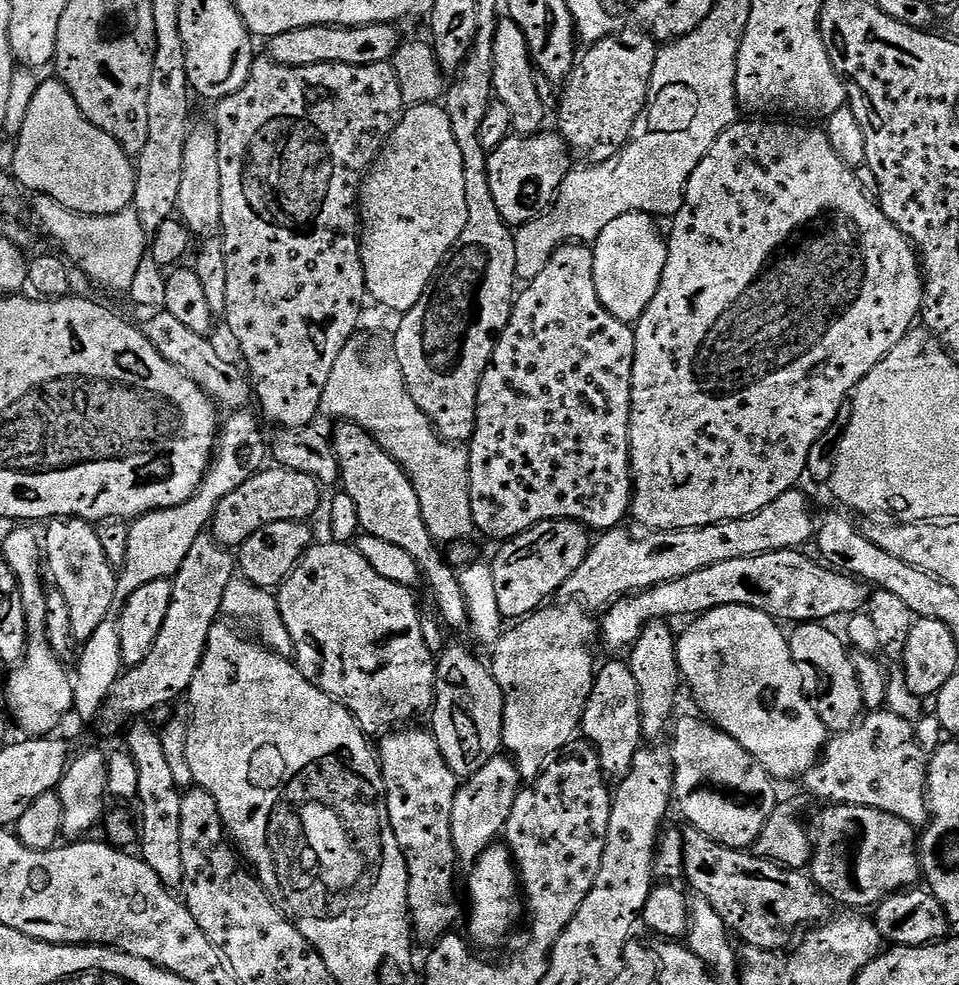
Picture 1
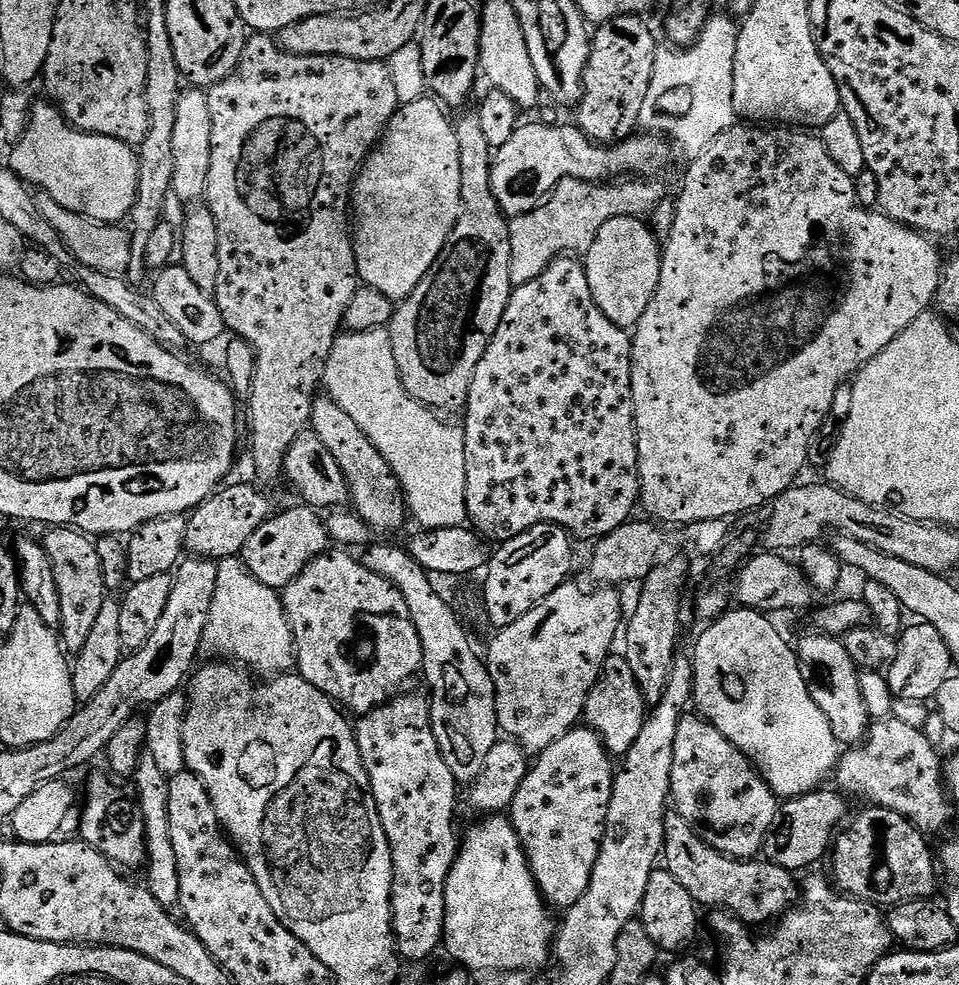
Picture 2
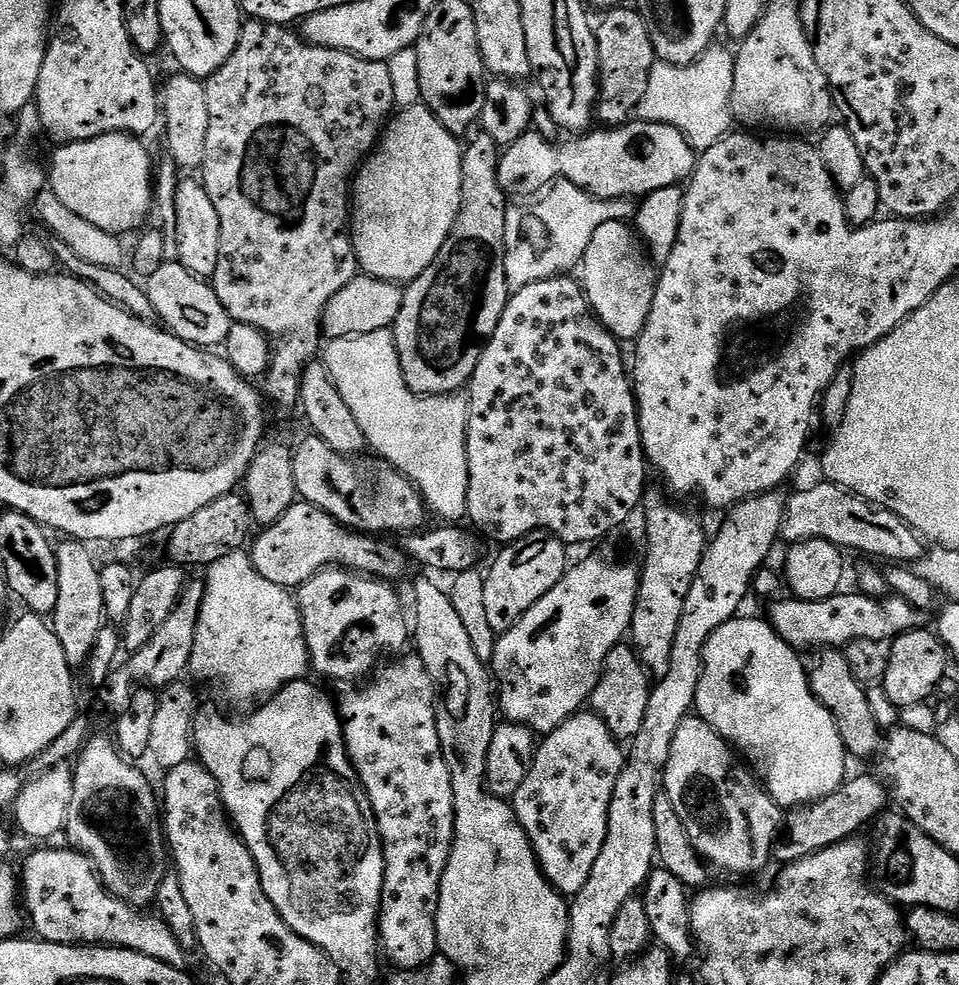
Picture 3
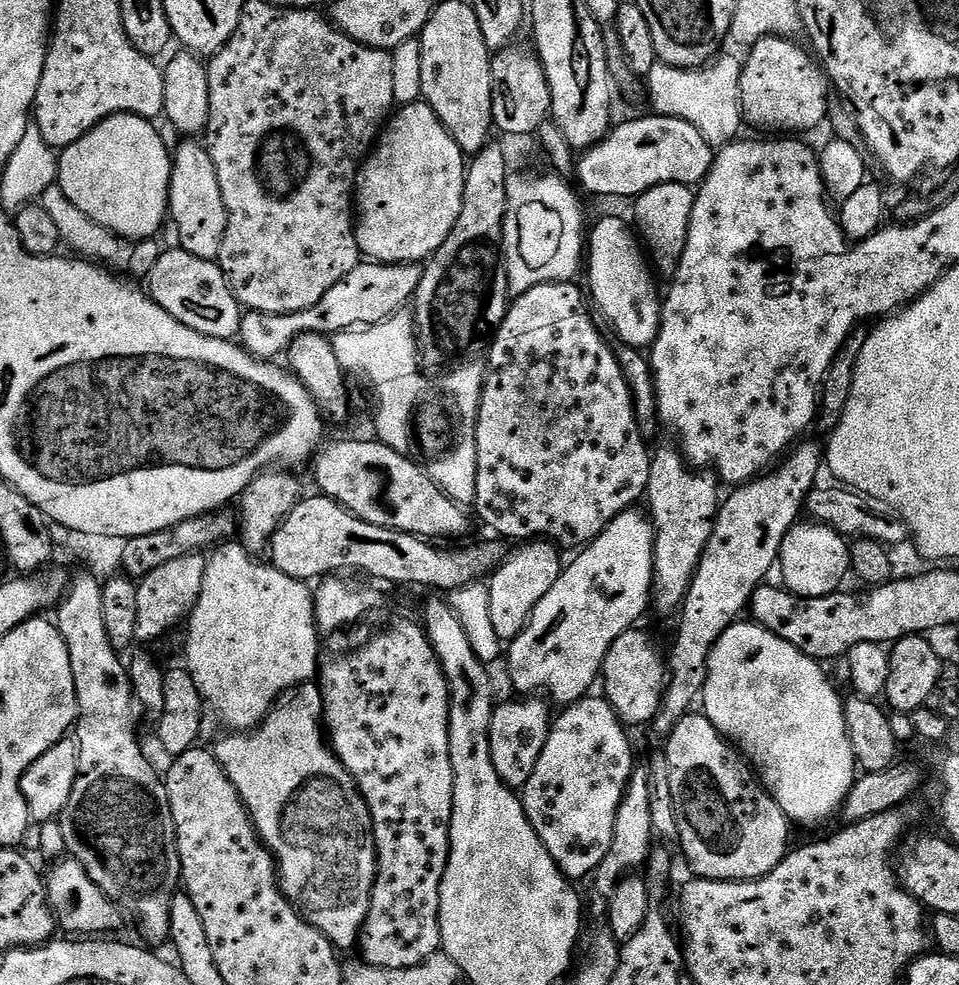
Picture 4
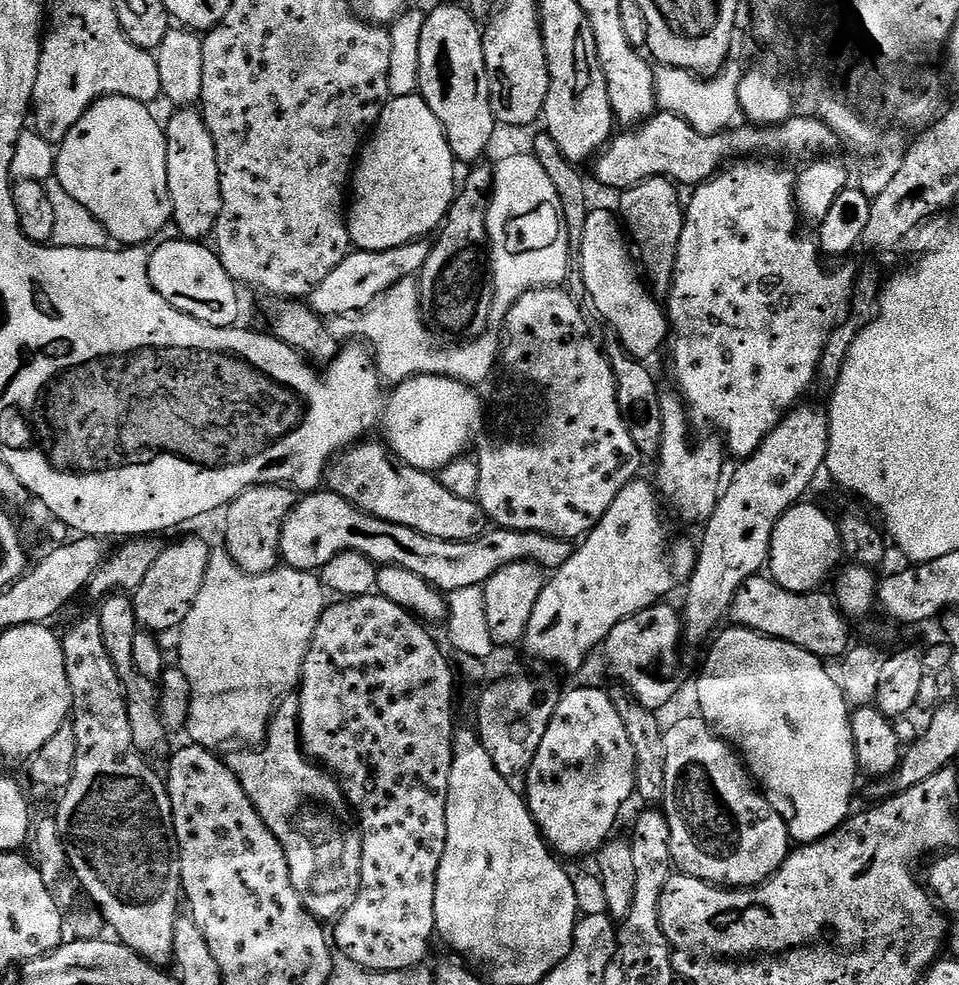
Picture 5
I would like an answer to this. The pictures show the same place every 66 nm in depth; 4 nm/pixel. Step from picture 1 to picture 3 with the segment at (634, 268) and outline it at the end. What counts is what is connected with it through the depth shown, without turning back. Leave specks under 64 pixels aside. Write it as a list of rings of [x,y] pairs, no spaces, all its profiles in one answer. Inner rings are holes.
[[[607,220],[605,224],[598,226],[598,230],[594,230],[594,238],[590,238],[590,246],[586,246],[586,254],[582,261],[583,268],[582,287],[596,317],[617,340],[621,342],[635,341],[642,334],[648,321],[658,279],[657,265],[646,251],[641,237],[625,221]]]

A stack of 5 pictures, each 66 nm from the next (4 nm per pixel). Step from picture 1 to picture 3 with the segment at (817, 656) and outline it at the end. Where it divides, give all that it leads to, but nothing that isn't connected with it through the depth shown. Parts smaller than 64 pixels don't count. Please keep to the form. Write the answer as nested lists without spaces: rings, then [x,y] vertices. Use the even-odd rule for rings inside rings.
[[[824,650],[819,653],[816,665],[810,668],[812,692],[825,704],[838,726],[838,734],[844,743],[844,751],[849,757],[872,756],[881,751],[882,729],[874,722],[874,714],[870,710],[868,693],[865,685],[856,679],[850,670],[850,662],[843,651]]]

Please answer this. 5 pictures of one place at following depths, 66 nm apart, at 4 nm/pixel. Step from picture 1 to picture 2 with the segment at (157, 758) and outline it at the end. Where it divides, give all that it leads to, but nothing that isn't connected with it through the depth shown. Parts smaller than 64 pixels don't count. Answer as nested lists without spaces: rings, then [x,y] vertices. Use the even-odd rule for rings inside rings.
[[[151,758],[141,759],[135,772],[134,782],[138,795],[138,803],[144,814],[148,834],[148,859],[146,861],[147,883],[165,908],[172,910],[180,904],[180,871],[178,858],[174,854],[174,842],[170,838],[170,818],[168,817],[168,781],[169,777],[155,765]]]

